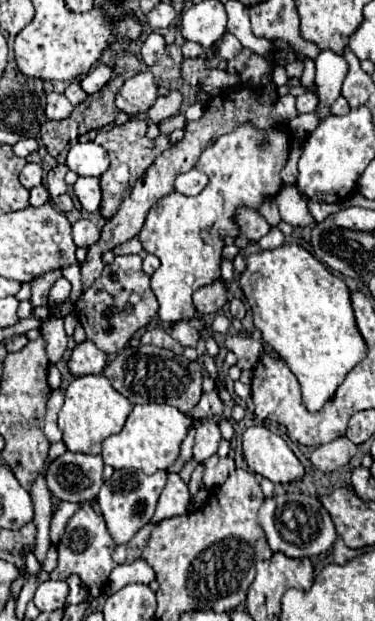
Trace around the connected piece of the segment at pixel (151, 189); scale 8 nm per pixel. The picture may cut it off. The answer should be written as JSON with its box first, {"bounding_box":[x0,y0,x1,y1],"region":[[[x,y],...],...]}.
{"bounding_box":[81,87,273,289],"region":[[[245,87],[245,89],[229,89],[229,91],[223,91],[219,93],[217,97],[213,97],[205,109],[205,115],[199,119],[199,121],[191,121],[187,127],[185,127],[185,137],[183,141],[179,141],[177,145],[171,145],[167,151],[163,151],[157,161],[147,169],[147,173],[135,183],[135,187],[131,189],[131,195],[121,203],[119,211],[105,223],[103,231],[101,231],[101,239],[91,245],[87,249],[87,259],[81,263],[81,281],[83,281],[83,289],[87,289],[103,271],[103,259],[101,255],[105,251],[111,251],[115,249],[117,245],[133,239],[143,223],[145,223],[145,217],[149,213],[149,209],[165,195],[169,195],[173,189],[175,189],[175,177],[179,173],[185,173],[189,171],[191,167],[197,165],[197,159],[199,155],[205,151],[205,147],[209,145],[209,141],[215,141],[219,139],[221,135],[225,133],[231,133],[235,131],[239,125],[243,123],[251,123],[255,129],[269,129],[273,125],[273,117],[271,117],[271,105],[261,105],[259,99],[257,99],[257,91],[251,89],[251,87]]]}

